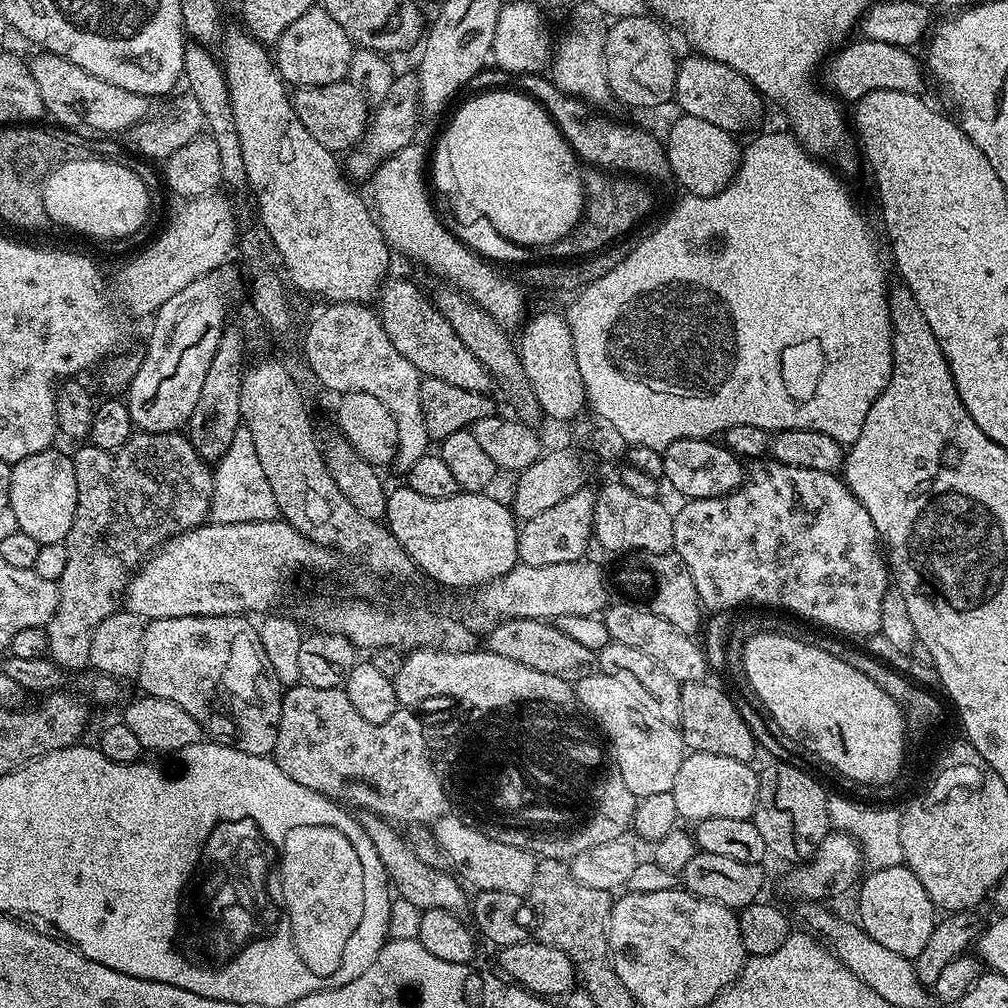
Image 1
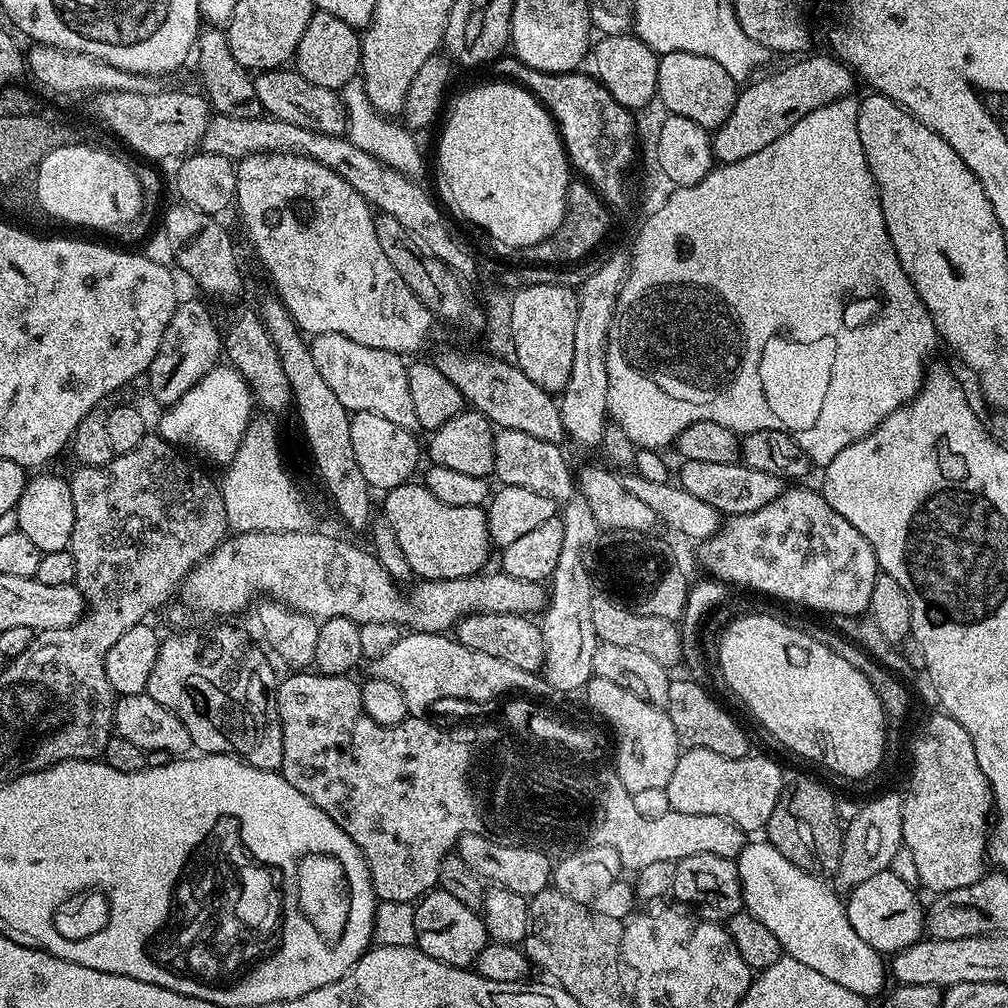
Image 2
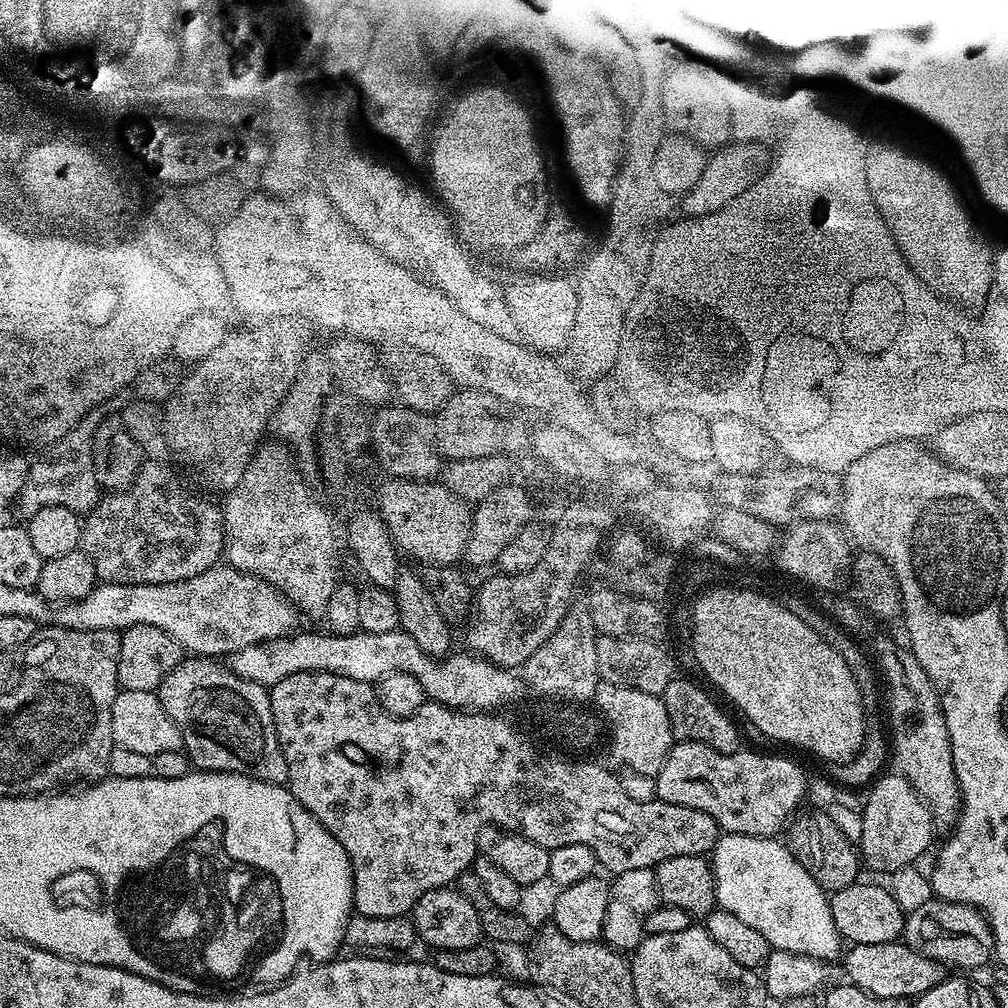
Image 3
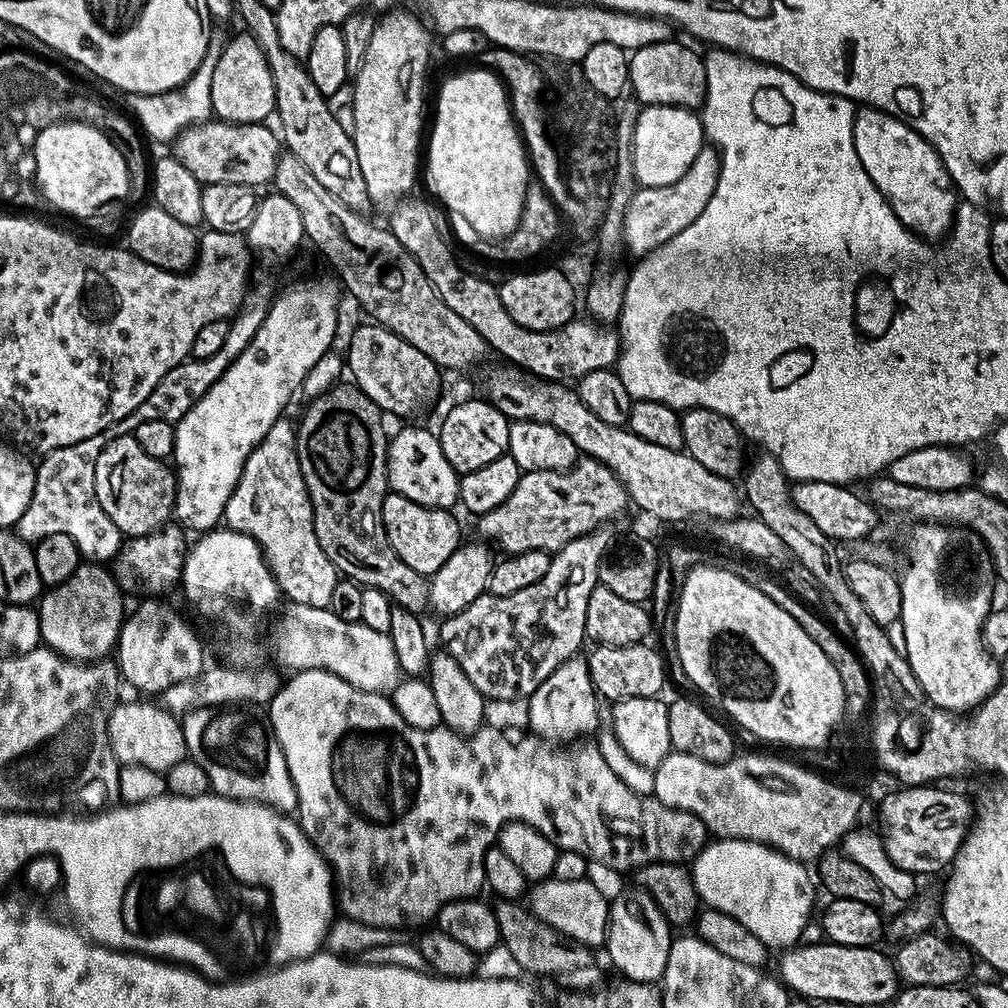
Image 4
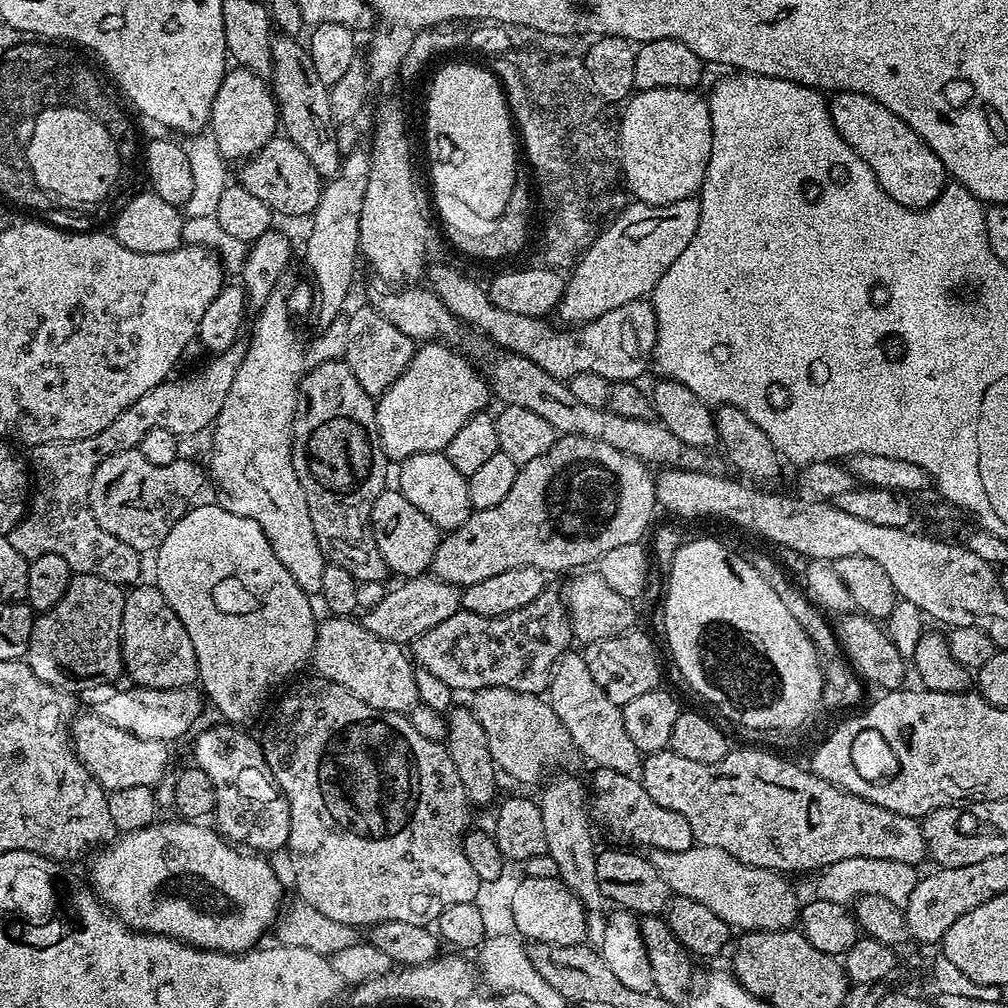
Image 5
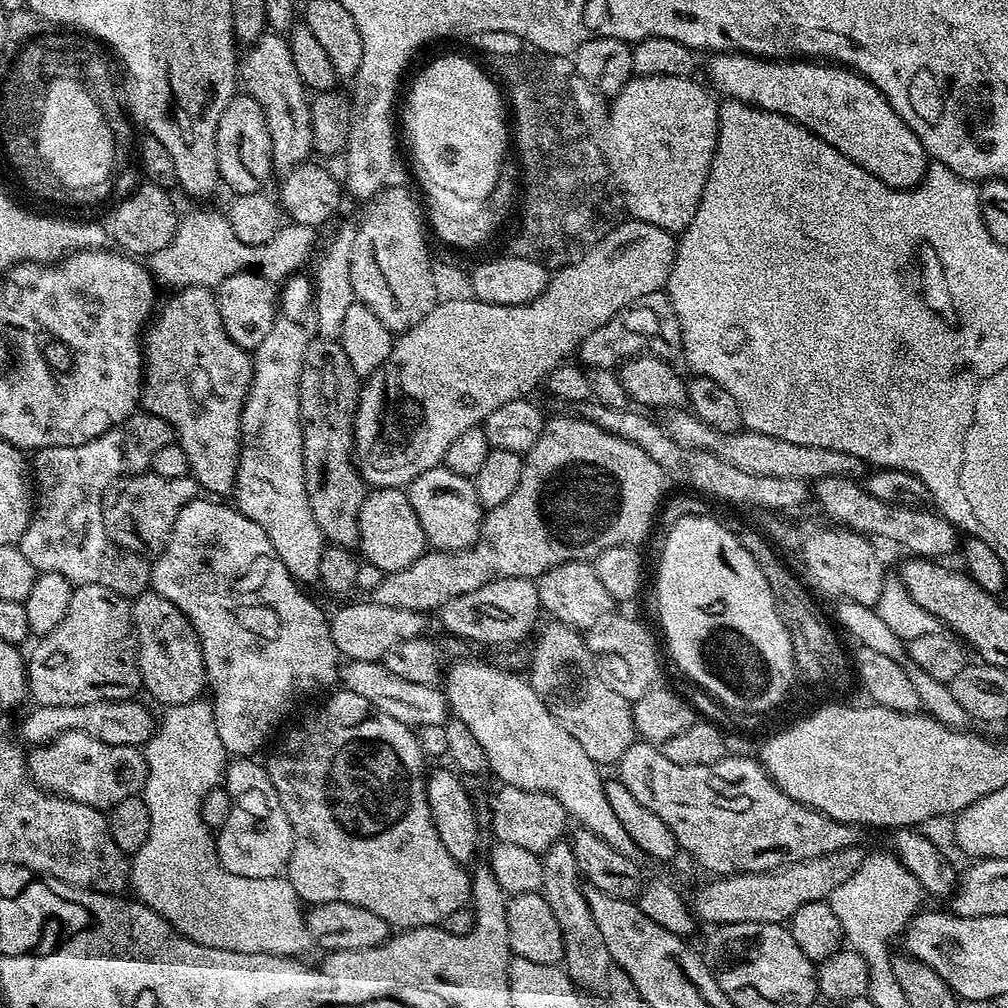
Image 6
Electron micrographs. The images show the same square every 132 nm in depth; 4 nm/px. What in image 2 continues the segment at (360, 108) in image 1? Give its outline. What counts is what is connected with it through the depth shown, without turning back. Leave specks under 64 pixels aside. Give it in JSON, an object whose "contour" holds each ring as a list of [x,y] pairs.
{"contour":[[[288,66],[261,71],[255,77],[254,83],[256,97],[260,100],[263,111],[271,119],[290,122],[294,126],[302,126],[302,130],[314,130],[318,134],[339,136],[344,132],[346,114],[339,91],[326,86],[314,86],[314,82],[306,82],[300,72]]]}

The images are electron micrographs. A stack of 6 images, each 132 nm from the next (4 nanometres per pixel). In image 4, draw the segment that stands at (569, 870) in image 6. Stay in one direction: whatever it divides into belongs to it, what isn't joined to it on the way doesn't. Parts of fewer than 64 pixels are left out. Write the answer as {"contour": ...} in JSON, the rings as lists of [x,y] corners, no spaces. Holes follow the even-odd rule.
{"contour":[[[575,654],[562,662],[543,680],[527,697],[528,724],[535,735],[552,746],[568,746],[571,740],[584,736],[587,732],[595,733],[596,700],[598,693],[592,687],[588,673],[588,661],[583,655]],[[596,728],[596,729],[595,729]],[[564,744],[564,745],[556,745]]]}

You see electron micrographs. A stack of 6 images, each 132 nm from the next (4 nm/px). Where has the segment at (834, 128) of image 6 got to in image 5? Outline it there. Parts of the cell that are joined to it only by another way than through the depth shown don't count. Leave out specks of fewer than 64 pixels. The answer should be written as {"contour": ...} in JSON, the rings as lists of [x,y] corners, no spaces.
{"contour":[[[836,92],[831,97],[828,109],[832,115],[838,134],[874,170],[874,178],[898,202],[907,208],[930,206],[942,194],[946,183],[946,173],[938,154],[924,144],[924,140],[898,114],[886,110],[874,98],[857,92]]]}

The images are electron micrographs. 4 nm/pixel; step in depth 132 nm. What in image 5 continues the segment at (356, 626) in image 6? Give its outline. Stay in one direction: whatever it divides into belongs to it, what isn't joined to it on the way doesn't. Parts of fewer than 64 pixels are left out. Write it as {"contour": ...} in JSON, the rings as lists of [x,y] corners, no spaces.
{"contour":[[[413,576],[400,582],[397,588],[389,587],[382,602],[363,613],[362,623],[366,630],[370,630],[370,634],[408,646],[413,640],[419,640],[422,634],[426,634],[426,630],[438,626],[438,622],[446,622],[446,618],[461,611],[460,594],[461,589],[457,585],[447,584],[437,576]]]}

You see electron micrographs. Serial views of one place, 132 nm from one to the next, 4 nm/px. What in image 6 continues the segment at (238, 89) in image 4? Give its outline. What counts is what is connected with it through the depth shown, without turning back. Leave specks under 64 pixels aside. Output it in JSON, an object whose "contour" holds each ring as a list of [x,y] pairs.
{"contour":[[[237,94],[232,97],[230,106],[222,110],[222,122],[218,122],[216,153],[220,178],[223,187],[229,188],[229,193],[238,196],[254,194],[261,191],[265,187],[264,183],[274,175],[266,114],[262,114],[262,106],[258,106],[254,98],[247,94]]]}

